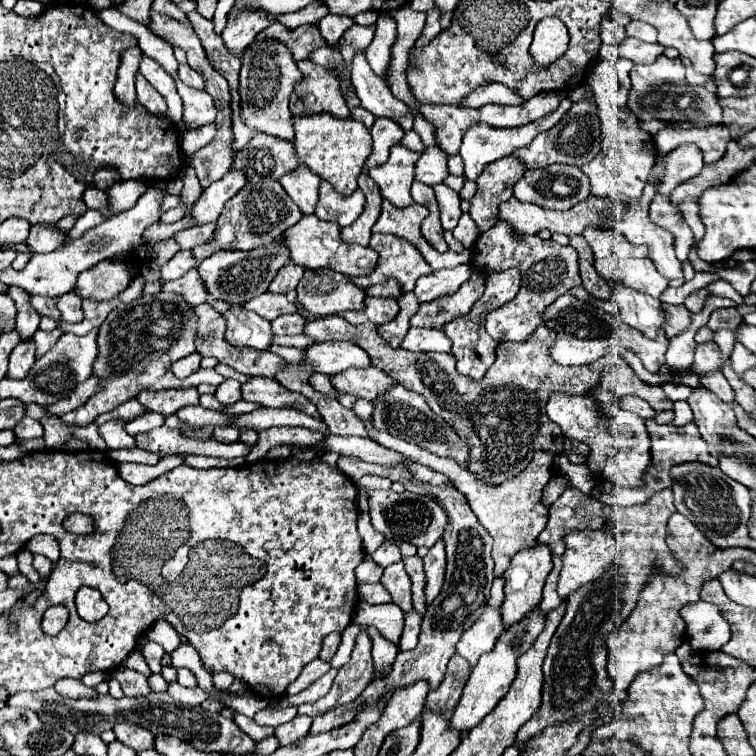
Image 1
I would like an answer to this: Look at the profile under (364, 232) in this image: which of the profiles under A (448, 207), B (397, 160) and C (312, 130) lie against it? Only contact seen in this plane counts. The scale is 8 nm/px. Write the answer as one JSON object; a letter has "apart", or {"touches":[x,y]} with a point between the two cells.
{"A":"apart","B":{"touches":[377,185]},"C":{"touches":[357,179]}}

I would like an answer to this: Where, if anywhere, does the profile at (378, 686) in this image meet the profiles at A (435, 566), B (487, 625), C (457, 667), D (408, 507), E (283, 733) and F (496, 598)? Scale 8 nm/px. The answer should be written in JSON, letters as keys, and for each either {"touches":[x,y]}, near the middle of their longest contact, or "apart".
{"A":{"touches":[444,572]},"B":{"touches":[469,627]},"C":{"touches":[444,672]},"D":{"touches":[438,505]},"E":{"touches":[310,726]},"F":{"touches":[489,591]}}

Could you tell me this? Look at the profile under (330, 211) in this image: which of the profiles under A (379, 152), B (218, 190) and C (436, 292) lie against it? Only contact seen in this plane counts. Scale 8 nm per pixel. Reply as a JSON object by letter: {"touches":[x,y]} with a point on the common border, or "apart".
{"A":"apart","B":"apart","C":"apart"}

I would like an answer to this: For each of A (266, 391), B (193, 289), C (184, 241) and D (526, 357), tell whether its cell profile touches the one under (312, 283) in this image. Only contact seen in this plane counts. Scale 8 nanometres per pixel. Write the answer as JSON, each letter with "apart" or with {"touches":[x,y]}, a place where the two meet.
{"A":"apart","B":"apart","C":"apart","D":{"touches":[329,315]}}

